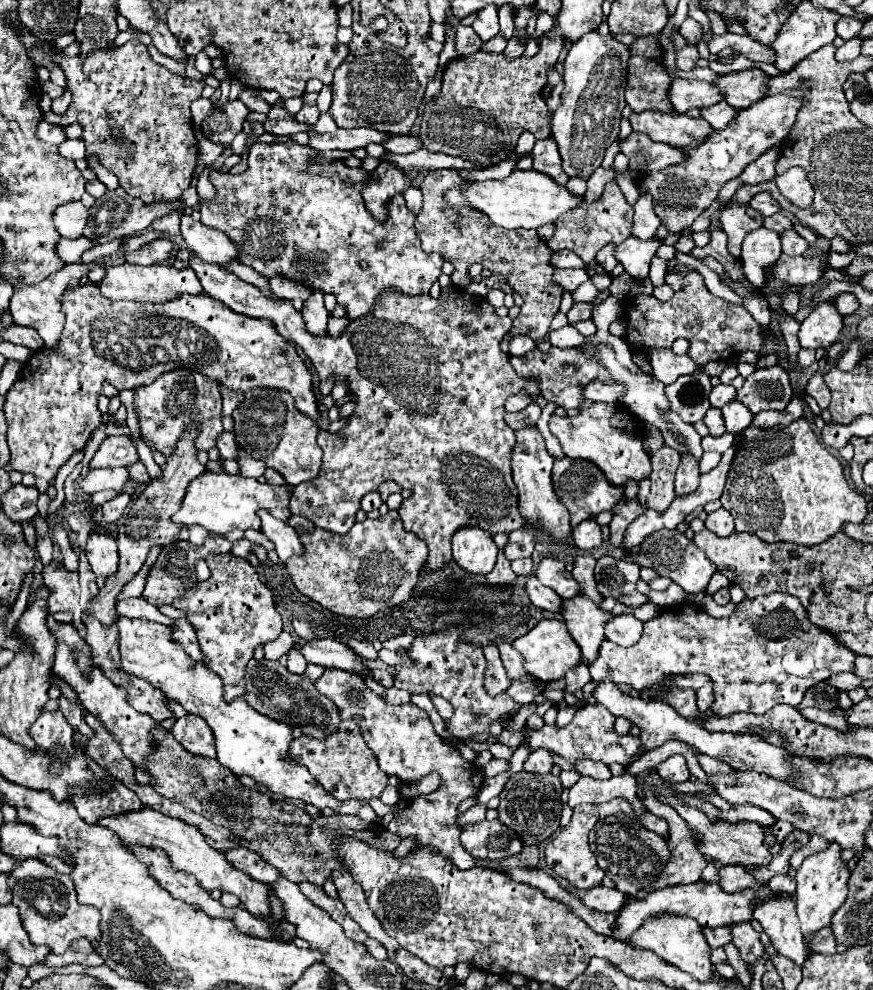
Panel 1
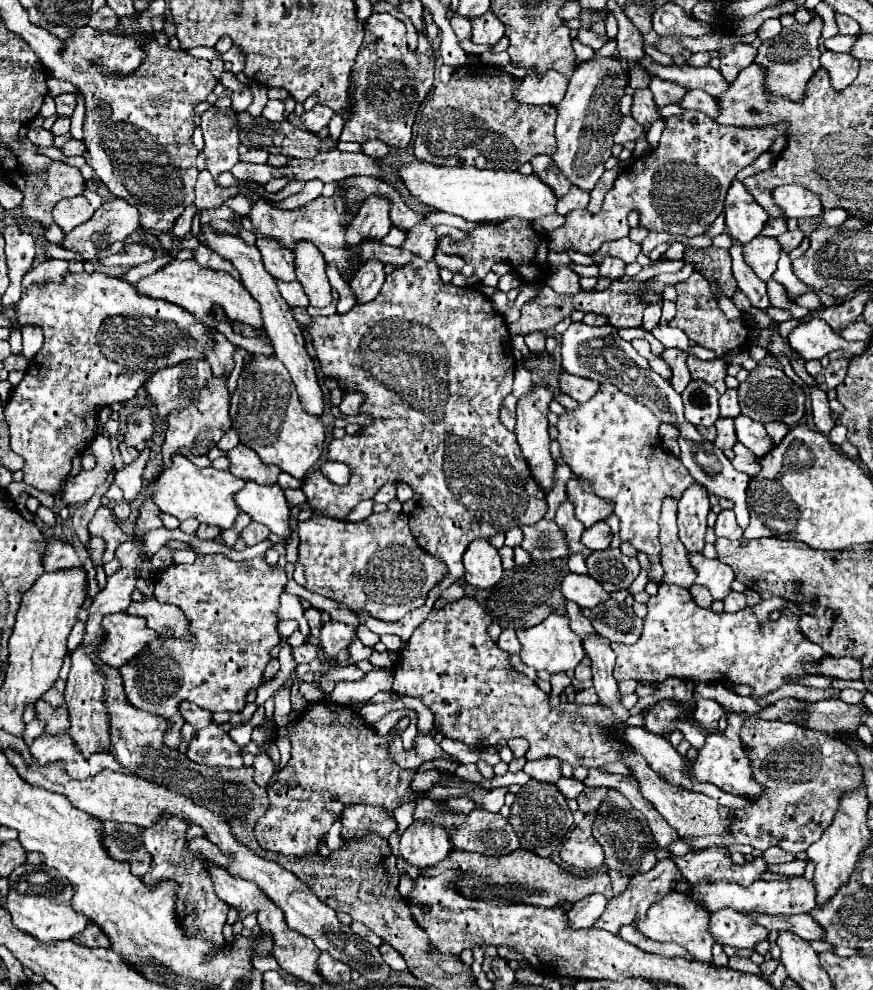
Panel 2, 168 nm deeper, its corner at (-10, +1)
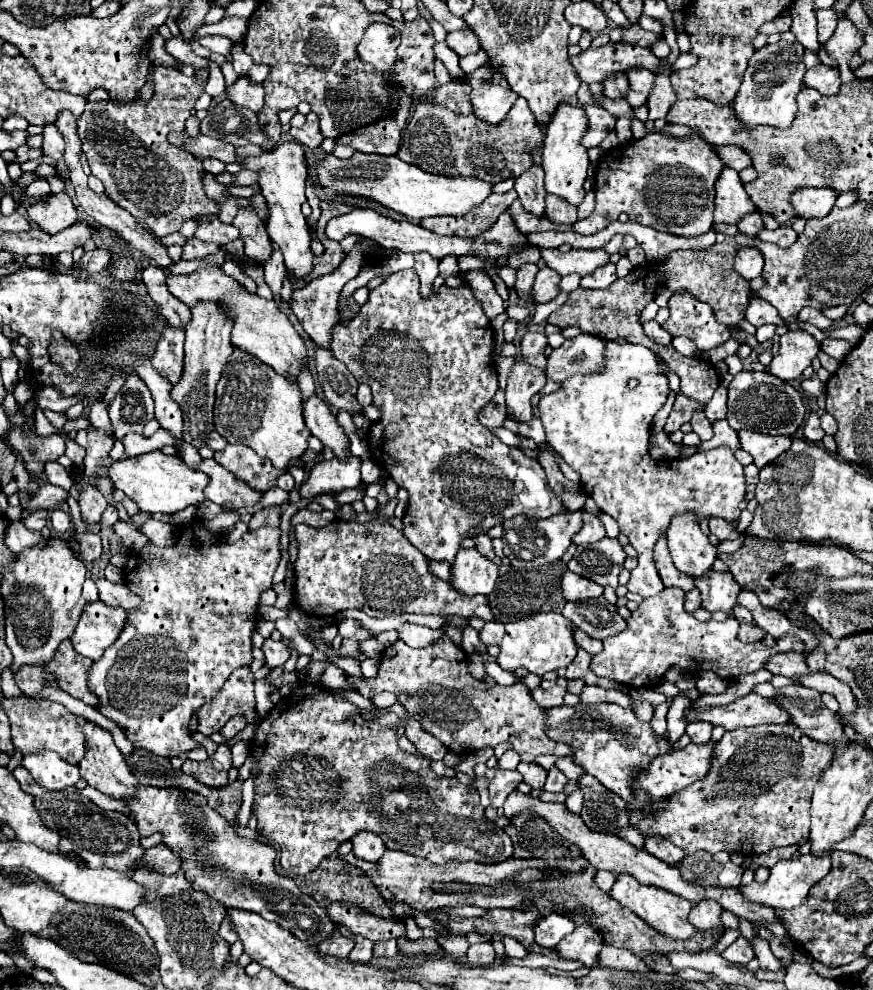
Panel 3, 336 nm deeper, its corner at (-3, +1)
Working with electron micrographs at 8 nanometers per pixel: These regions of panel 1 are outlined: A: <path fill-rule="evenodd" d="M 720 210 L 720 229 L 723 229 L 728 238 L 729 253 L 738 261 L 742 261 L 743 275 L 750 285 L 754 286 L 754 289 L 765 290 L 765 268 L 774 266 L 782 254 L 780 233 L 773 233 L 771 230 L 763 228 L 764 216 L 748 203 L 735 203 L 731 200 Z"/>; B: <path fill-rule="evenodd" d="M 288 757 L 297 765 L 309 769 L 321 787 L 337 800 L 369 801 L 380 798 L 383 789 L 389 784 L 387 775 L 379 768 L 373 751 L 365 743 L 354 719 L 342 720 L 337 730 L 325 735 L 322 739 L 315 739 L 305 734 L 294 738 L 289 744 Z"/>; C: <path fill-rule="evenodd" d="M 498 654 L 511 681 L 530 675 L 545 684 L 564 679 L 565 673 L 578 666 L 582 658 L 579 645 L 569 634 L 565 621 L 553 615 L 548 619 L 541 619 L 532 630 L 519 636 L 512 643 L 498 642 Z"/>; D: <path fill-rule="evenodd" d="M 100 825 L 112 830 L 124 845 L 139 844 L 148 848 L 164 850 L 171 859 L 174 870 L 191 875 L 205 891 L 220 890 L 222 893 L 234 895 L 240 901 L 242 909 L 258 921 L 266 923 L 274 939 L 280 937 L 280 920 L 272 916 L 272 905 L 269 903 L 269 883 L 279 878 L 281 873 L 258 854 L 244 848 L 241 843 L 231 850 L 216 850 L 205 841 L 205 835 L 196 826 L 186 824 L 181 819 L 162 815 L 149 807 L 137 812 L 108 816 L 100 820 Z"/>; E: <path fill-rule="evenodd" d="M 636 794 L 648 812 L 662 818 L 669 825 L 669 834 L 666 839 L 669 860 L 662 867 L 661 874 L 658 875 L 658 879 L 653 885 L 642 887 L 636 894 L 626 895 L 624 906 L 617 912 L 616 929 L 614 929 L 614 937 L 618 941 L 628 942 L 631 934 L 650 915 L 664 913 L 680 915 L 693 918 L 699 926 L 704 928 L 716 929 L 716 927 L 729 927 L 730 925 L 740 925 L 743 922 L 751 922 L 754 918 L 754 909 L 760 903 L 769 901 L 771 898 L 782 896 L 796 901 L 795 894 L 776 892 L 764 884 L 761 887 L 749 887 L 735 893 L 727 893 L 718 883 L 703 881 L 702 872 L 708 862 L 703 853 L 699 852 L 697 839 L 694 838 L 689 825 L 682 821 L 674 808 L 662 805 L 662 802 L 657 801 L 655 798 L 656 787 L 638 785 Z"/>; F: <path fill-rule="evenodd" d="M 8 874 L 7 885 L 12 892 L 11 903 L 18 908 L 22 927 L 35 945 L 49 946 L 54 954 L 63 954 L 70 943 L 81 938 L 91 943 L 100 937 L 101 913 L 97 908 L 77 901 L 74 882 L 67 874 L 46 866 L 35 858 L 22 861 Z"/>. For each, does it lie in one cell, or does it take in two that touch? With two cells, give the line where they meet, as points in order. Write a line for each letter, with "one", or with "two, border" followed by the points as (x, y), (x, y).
A: two, border (762, 227), (753, 229), (742, 240), (738, 258)
B: one
C: two, border (512, 643), (519, 652), (524, 670), (528, 674)
D: two, border (220, 850), (225, 859), (236, 869), (254, 879), (263, 881), (267, 885)
E: two, border (702, 879), (691, 883), (668, 885), (648, 893), (639, 900), (629, 900), (625, 904)
F: one

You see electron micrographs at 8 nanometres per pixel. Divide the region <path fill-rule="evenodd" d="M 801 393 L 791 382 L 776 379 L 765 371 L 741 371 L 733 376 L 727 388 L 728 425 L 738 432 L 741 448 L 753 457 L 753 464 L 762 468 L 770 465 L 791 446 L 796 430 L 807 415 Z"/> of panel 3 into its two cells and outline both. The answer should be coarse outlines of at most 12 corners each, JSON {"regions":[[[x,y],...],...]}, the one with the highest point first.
{"regions":[[[741,371],[728,425],[793,438],[807,415],[791,382]],[[738,432],[753,464],[770,465],[791,446],[792,438]]]}

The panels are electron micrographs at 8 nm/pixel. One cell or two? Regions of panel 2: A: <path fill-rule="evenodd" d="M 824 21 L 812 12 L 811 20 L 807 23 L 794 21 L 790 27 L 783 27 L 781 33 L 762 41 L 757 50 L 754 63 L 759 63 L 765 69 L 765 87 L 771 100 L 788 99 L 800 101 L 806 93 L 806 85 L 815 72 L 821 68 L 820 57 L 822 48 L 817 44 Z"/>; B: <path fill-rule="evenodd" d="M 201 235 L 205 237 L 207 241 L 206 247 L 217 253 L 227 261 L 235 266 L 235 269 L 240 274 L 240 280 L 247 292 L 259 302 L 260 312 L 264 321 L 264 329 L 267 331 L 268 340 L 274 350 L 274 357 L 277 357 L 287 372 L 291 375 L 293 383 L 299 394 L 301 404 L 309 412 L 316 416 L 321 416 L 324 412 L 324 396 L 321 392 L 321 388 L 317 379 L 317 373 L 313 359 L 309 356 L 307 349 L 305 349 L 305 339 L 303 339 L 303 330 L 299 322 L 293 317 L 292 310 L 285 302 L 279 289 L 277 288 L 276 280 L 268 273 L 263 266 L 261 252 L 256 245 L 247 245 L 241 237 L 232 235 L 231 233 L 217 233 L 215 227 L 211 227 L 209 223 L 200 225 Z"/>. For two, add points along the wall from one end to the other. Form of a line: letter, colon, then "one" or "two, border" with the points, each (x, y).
A: one
B: one

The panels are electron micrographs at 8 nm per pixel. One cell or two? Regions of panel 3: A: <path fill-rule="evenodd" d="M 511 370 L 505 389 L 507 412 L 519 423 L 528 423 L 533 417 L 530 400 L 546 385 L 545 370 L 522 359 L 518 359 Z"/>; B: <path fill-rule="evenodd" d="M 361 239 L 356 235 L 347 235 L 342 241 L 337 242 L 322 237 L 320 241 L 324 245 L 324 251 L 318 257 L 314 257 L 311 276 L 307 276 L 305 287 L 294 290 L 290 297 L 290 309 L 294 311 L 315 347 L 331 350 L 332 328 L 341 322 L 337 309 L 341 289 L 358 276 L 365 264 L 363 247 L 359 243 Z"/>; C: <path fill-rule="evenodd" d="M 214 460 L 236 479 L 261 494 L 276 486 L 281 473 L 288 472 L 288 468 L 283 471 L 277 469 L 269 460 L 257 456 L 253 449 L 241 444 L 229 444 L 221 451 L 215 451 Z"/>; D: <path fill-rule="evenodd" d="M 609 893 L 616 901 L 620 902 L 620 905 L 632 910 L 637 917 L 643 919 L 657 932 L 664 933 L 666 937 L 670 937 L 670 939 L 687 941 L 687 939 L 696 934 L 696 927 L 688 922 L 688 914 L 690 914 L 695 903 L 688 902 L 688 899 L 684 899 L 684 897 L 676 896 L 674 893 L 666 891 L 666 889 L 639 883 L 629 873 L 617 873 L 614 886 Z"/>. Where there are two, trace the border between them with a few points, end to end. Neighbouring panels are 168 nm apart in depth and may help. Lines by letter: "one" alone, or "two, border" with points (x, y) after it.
A: one
B: two, border (339, 242), (340, 247), (344, 251), (339, 264), (329, 272), (306, 281)
C: one
D: one

